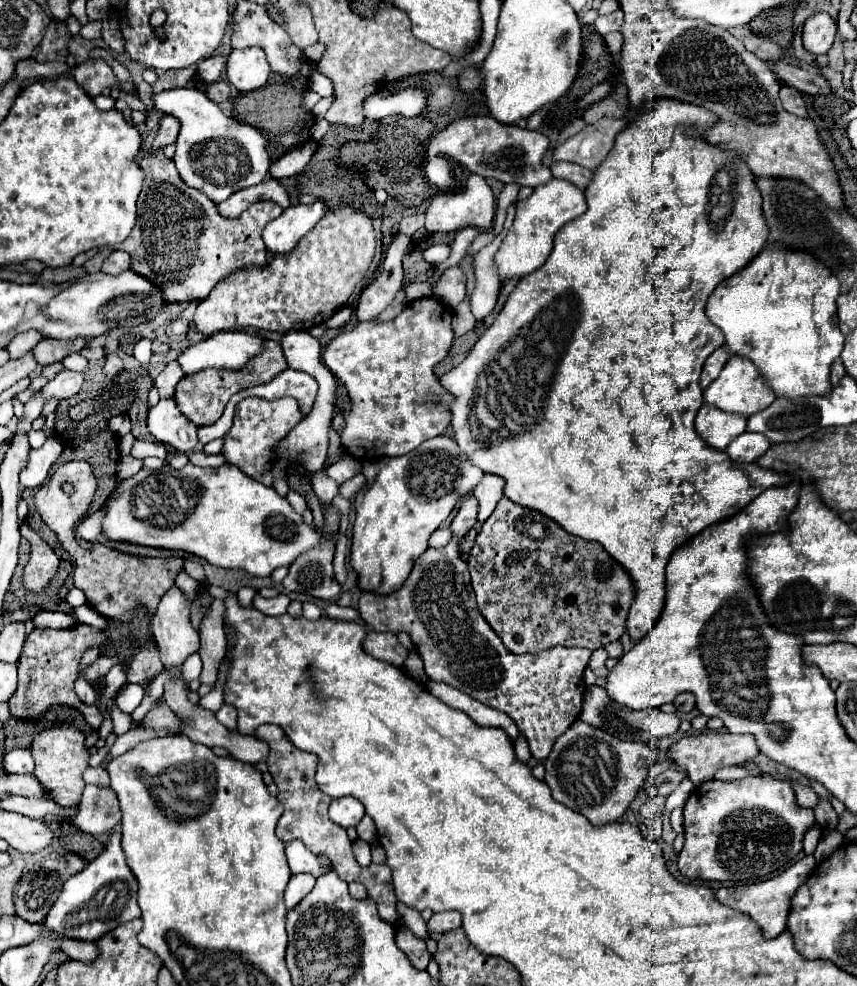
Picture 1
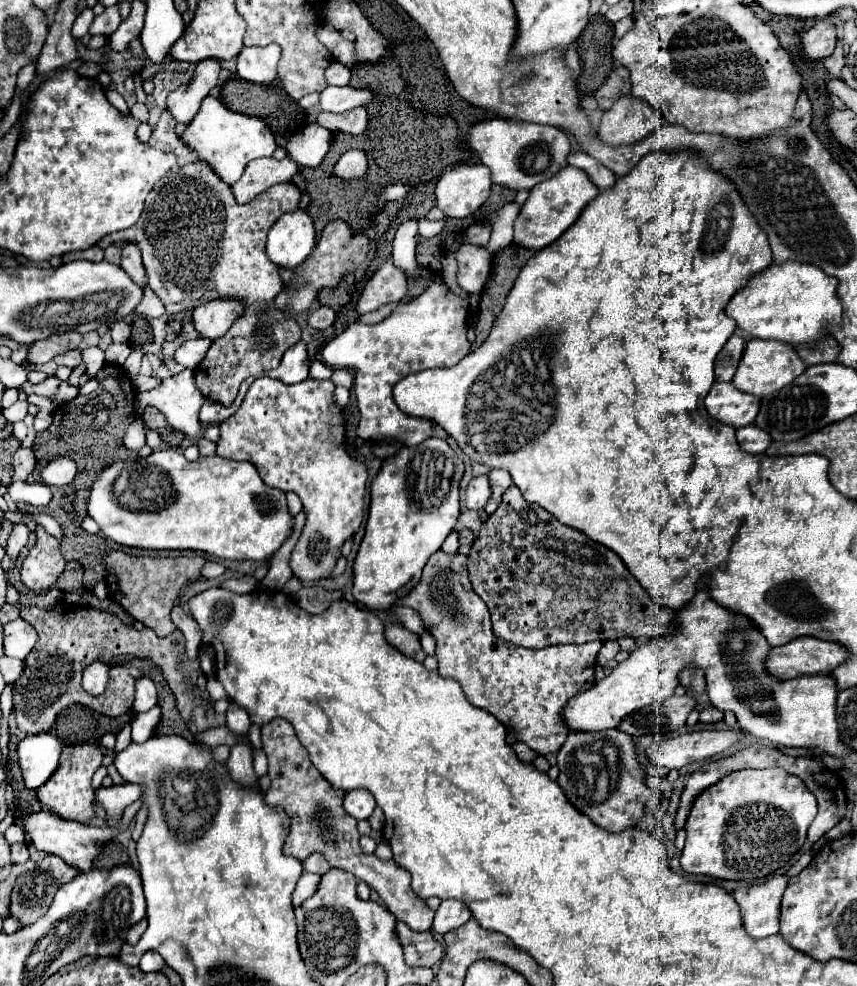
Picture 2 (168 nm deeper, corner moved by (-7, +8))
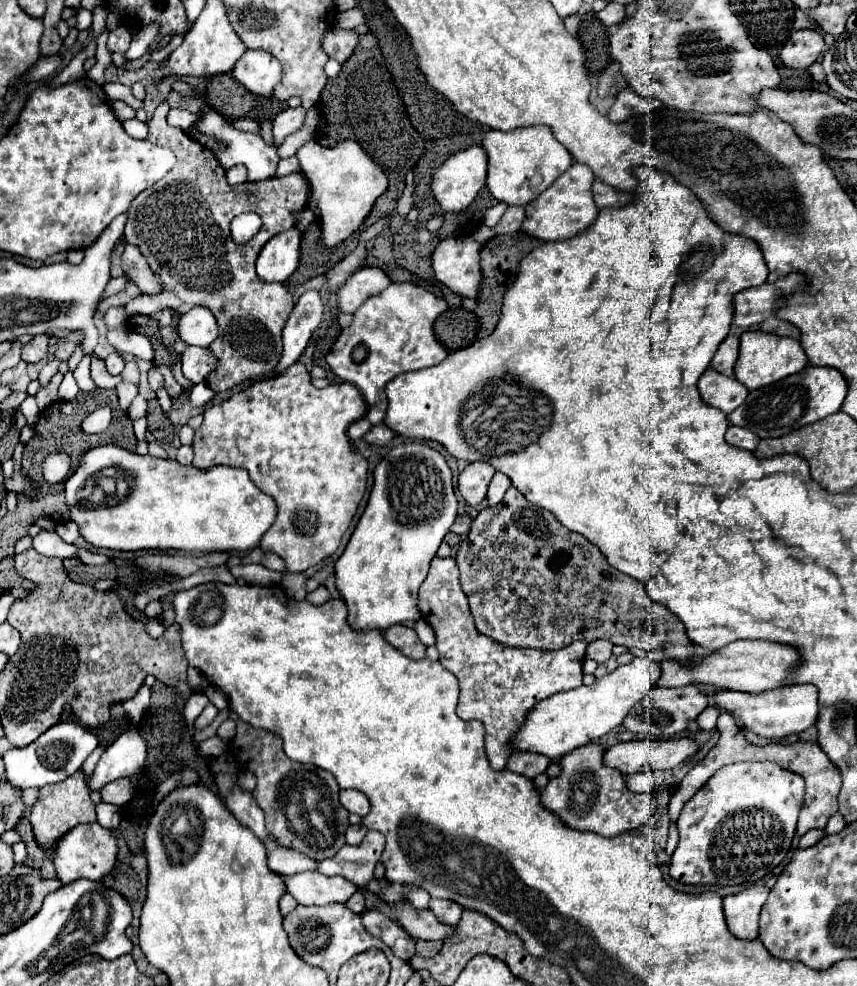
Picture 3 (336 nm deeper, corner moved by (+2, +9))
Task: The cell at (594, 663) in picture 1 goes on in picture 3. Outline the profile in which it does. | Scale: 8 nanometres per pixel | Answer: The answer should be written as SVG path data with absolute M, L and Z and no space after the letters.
M596 640L596 642L590 642L588 644L588 652L586 652L586 658L594 660L594 662L606 662L610 656L612 656L612 642L608 640Z

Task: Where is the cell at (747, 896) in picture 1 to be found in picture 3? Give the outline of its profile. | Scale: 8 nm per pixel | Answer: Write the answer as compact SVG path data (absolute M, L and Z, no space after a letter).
M752 884L738 894L724 898L724 916L730 932L740 940L758 938L760 910L768 898L770 888L764 884Z

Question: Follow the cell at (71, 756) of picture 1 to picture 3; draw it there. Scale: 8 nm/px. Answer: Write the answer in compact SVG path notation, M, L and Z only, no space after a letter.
M78 770L76 774L72 774L72 778L66 778L64 782L40 788L38 800L28 810L28 820L30 820L32 828L34 828L36 842L42 848L52 846L60 838L60 834L66 834L76 824L92 824L92 822L96 822L94 802L90 800L90 790L88 790L88 784L86 784L86 778L84 778L82 770Z

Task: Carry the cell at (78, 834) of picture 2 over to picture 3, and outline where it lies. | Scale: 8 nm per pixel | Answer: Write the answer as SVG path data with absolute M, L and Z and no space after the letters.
M98 822L74 826L70 832L66 832L62 838L58 838L58 842L48 850L48 858L52 860L62 884L70 884L80 878L96 880L96 882L102 880L102 876L106 876L114 868L116 854L118 854L116 838L112 836L110 830L102 828Z

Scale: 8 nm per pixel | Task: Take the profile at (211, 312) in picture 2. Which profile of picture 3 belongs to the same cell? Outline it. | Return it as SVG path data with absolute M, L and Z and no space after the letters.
M196 306L180 316L178 332L180 338L190 346L208 346L218 336L216 318L208 308Z

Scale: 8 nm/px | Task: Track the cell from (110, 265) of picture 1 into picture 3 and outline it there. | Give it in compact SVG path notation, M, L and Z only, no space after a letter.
M132 244L124 246L122 270L124 270L126 278L140 288L140 292L144 292L144 294L156 294L156 292L160 292L160 288L162 288L160 280L152 274L146 258Z

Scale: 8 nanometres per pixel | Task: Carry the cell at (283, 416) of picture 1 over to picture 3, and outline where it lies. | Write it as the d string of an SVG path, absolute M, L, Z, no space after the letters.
M296 362L284 374L254 384L236 392L232 398L206 408L204 422L194 436L194 466L202 470L214 464L246 468L250 472L250 480L264 494L272 496L278 506L276 522L262 536L260 548L264 552L276 552L284 560L288 572L304 572L336 552L364 496L368 464L364 456L350 448L346 436L348 426L364 416L364 412L366 404L356 386L342 382L316 388L306 366Z

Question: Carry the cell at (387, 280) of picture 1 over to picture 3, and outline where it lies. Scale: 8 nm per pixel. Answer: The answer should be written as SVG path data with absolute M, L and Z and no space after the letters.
M364 266L354 272L338 290L338 308L340 312L354 314L370 296L380 294L390 286L390 278L382 268Z

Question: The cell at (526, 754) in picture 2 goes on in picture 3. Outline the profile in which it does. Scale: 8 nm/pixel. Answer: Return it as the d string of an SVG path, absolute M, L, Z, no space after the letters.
M514 752L508 760L508 770L518 772L526 778L534 778L538 774L542 774L548 766L548 758L540 756L536 752Z

